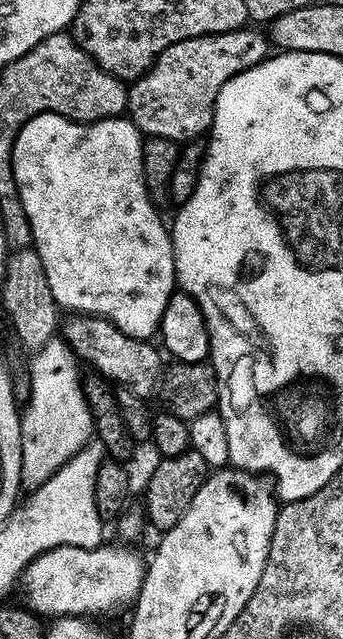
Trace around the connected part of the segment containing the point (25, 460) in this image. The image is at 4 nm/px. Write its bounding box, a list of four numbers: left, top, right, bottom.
[21,339,95,490]

